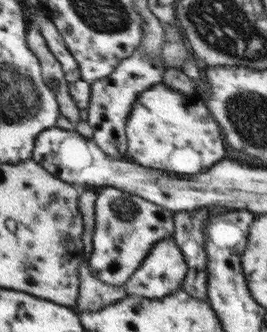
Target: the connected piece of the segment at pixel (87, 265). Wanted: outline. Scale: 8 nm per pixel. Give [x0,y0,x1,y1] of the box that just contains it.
[77,259,129,313]

